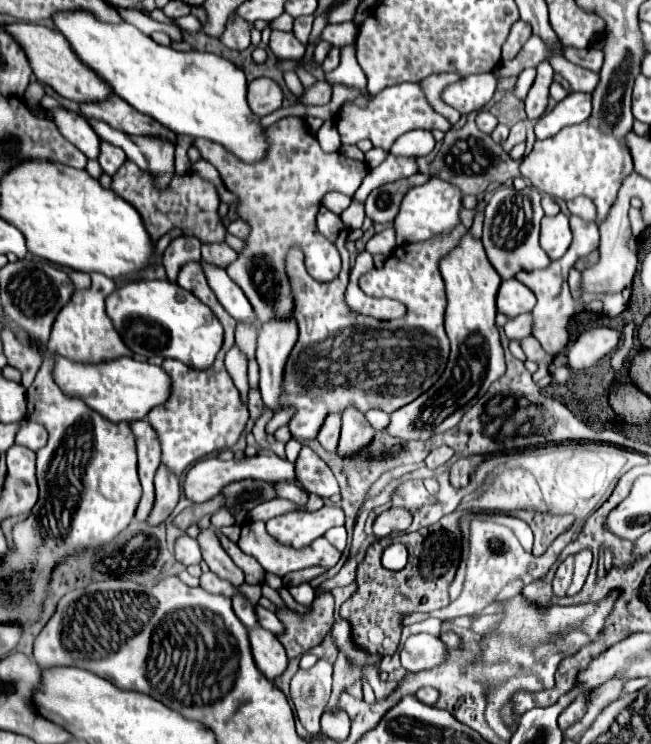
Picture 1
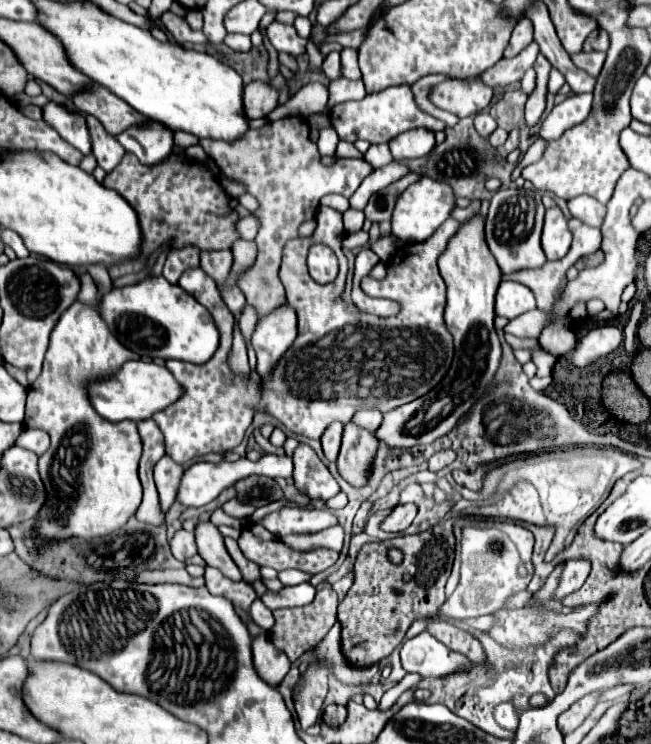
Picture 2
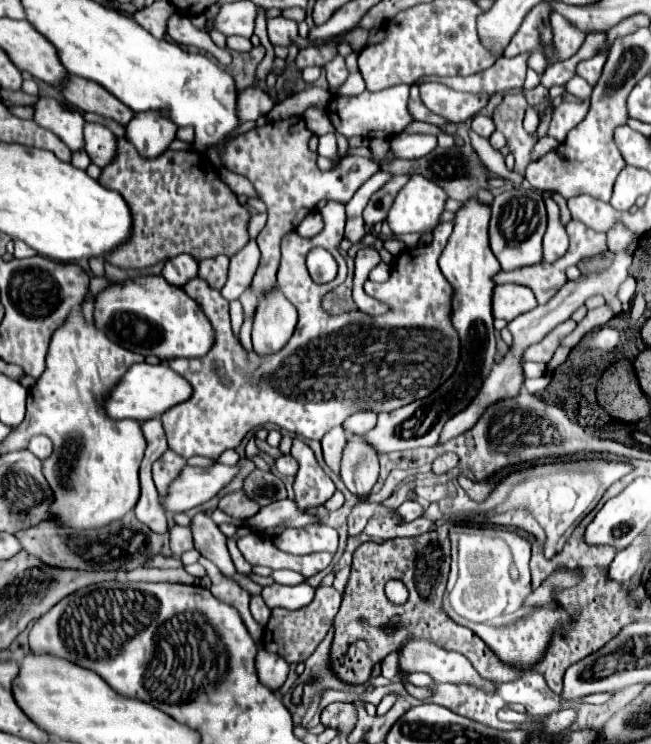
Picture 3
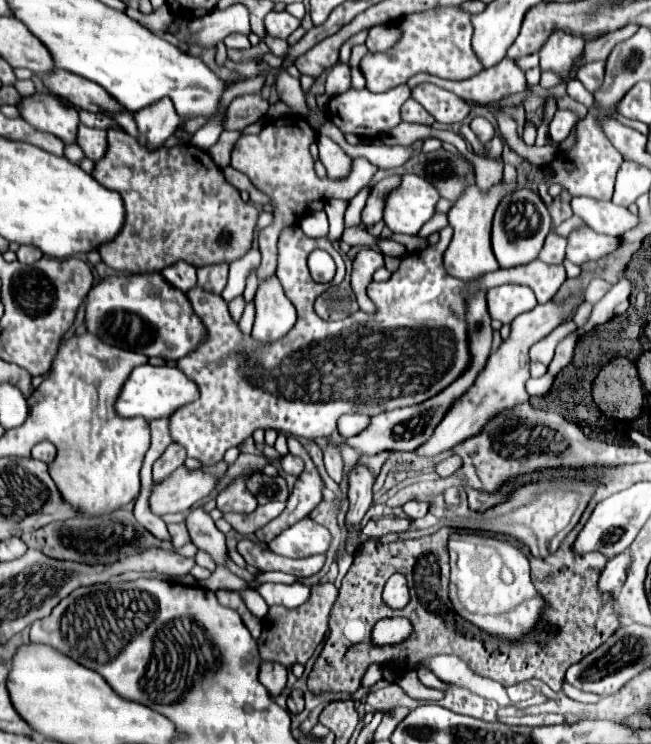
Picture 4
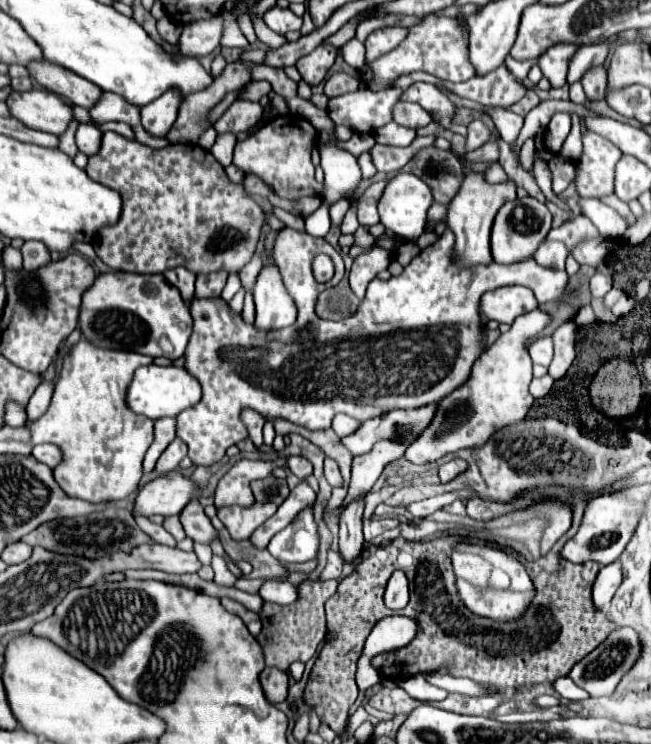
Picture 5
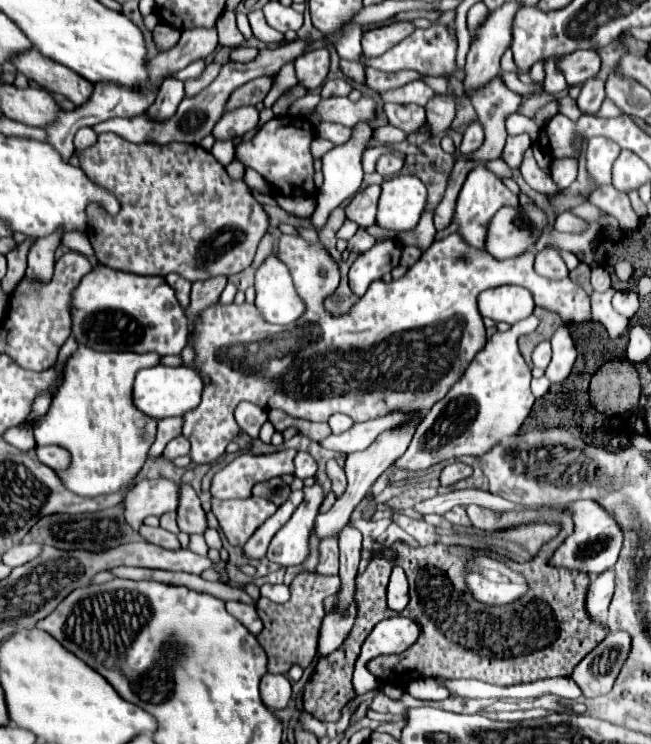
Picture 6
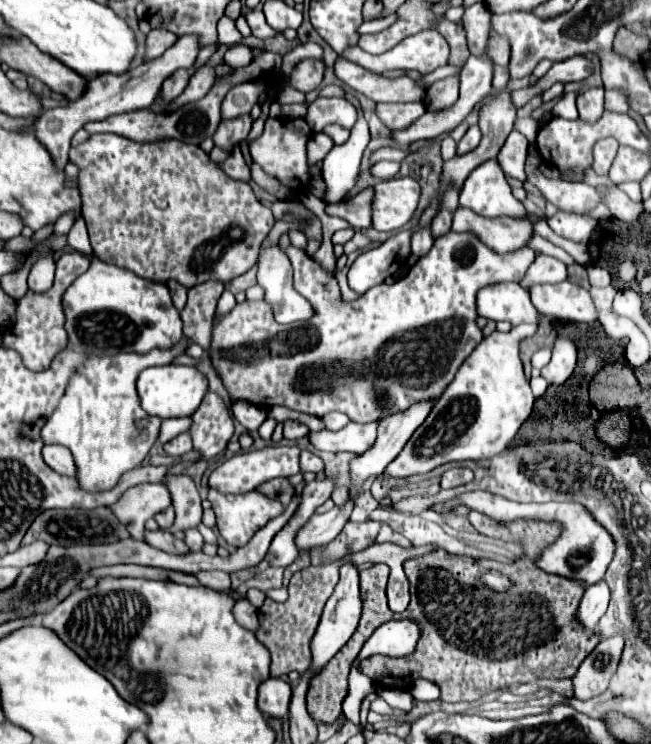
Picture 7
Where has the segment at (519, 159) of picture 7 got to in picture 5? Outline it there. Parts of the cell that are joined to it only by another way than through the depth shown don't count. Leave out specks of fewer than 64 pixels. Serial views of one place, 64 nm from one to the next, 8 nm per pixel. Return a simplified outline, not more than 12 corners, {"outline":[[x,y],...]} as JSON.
{"outline":[[542,100],[524,116],[518,136],[520,150],[524,138],[538,128],[546,128],[556,112],[588,116],[588,110],[574,102]]}

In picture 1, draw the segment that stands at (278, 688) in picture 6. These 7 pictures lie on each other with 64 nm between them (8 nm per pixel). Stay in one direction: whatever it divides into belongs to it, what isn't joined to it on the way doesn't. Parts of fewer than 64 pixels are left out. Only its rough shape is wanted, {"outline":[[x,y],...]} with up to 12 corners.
{"outline":[[252,628],[250,646],[258,670],[274,680],[288,658],[278,636]]}

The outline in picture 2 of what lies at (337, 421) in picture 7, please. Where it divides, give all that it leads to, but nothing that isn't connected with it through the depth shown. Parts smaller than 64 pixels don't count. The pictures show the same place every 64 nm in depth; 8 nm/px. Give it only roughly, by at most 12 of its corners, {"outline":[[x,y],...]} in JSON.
{"outline":[[360,410],[354,422],[372,432],[380,428],[382,412]]}

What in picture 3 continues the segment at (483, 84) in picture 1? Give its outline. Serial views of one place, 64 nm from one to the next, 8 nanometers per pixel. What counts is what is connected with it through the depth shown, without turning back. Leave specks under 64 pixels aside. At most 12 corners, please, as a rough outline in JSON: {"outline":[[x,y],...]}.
{"outline":[[440,82],[420,86],[422,102],[450,122],[480,112],[490,96],[456,92]]}

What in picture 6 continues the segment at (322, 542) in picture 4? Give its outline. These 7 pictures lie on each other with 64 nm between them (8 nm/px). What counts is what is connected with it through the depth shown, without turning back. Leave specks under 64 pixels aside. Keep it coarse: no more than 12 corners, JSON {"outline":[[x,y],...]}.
{"outline":[[304,486],[304,502],[276,532],[266,556],[288,568],[308,560],[324,492]]}

